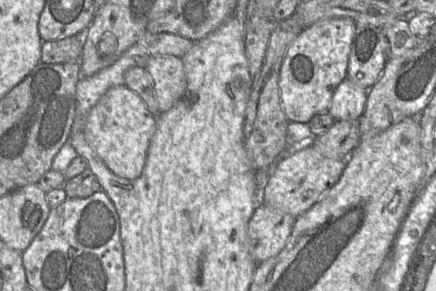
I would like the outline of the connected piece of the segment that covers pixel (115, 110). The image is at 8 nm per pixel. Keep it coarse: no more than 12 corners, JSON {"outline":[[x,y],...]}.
{"outline":[[114,86],[85,120],[90,147],[116,175],[144,169],[157,116]]}

